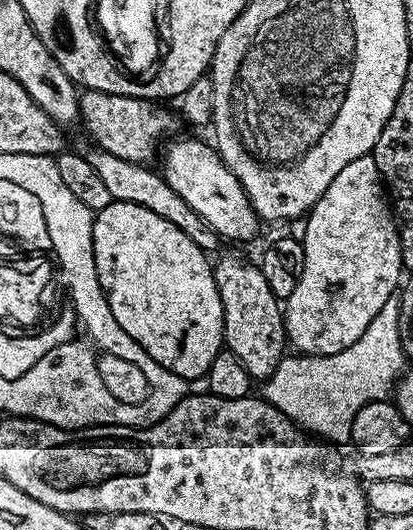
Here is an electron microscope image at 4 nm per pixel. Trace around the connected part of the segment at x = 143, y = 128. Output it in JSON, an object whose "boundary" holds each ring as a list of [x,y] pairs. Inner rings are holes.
{"boundary":[[[84,90],[77,104],[77,115],[80,120],[83,118],[83,127],[91,134],[91,139],[95,142],[92,144],[98,150],[113,153],[113,157],[121,157],[130,163],[147,165],[152,162],[155,150],[157,155],[164,140],[176,134],[176,112],[166,111],[163,107],[166,106],[149,99]]]}

